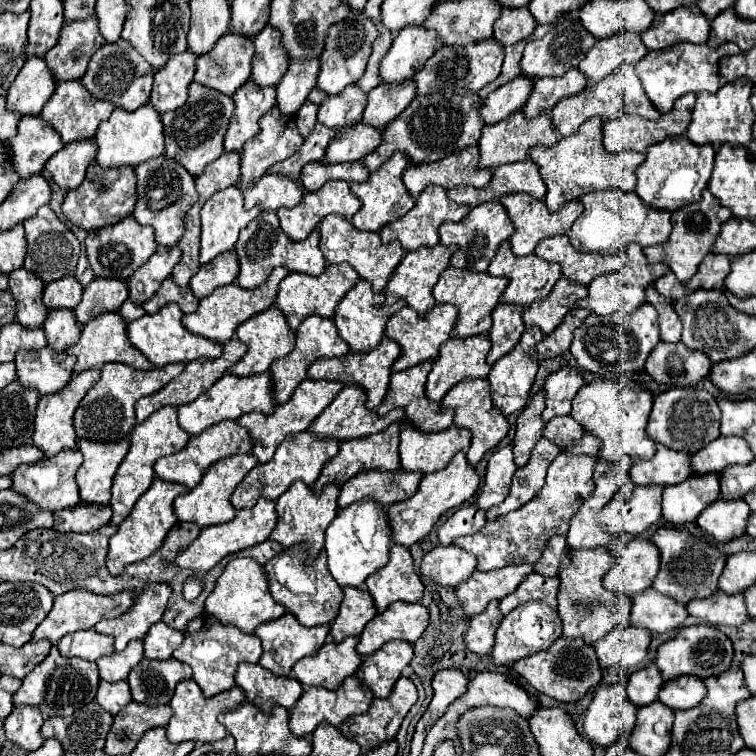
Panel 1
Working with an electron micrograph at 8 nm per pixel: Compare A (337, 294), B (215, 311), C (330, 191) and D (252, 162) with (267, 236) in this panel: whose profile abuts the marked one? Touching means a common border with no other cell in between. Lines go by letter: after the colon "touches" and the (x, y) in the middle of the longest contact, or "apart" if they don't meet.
A: touches (309, 273)
B: touches (264, 281)
C: touches (285, 232)
D: apart

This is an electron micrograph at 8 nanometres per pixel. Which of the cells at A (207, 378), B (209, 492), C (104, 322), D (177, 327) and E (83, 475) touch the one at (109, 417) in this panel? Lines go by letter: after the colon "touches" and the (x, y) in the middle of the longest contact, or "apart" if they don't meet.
A: touches (154, 393)
B: apart
C: touches (127, 365)
D: touches (169, 364)
E: touches (103, 440)

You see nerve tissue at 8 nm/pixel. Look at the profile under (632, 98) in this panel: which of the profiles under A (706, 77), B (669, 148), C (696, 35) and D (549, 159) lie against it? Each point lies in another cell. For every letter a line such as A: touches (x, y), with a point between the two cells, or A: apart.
A: touches (645, 91)
B: apart
C: apart
D: touches (582, 123)

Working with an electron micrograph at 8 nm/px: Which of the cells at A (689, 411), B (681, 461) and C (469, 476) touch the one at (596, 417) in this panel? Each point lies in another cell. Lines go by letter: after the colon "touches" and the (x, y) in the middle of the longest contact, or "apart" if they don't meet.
A: touches (647, 420)
B: touches (648, 457)
C: apart

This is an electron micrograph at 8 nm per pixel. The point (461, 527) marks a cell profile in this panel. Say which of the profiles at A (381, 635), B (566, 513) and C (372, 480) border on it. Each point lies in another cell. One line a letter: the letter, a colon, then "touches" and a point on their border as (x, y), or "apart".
A: apart
B: touches (470, 534)
C: apart

